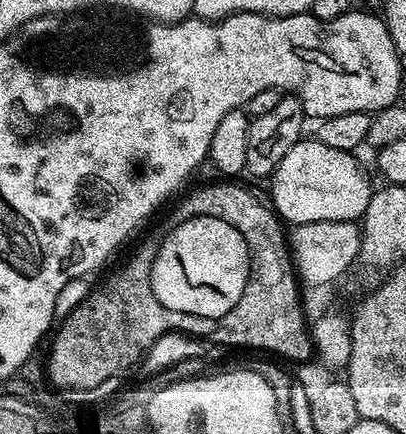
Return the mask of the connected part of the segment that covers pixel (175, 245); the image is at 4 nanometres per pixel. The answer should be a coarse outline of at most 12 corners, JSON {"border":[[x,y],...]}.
{"border":[[192,217],[163,234],[152,293],[215,321],[240,301],[240,231]]}

